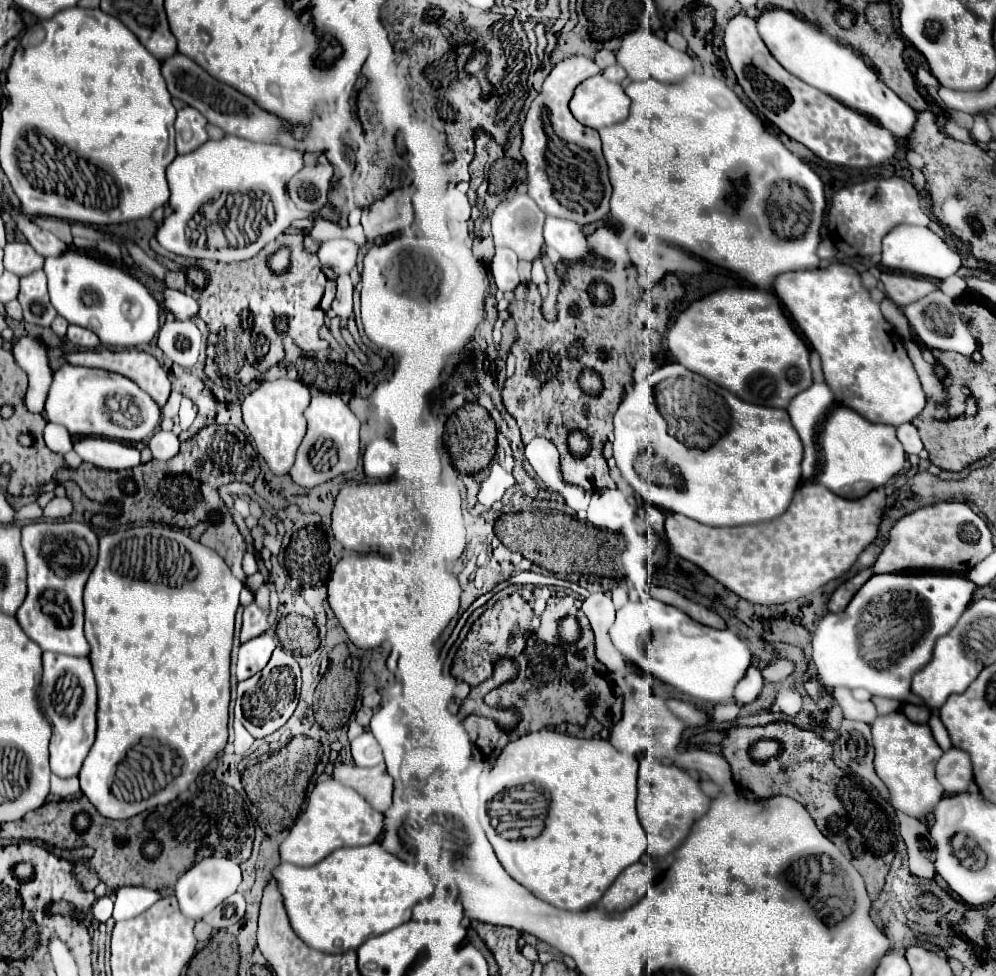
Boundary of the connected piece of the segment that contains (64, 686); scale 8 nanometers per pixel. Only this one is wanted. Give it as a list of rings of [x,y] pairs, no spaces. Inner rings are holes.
[[[43,653],[43,683],[39,691],[41,711],[53,725],[51,771],[61,777],[77,777],[79,769],[95,741],[97,731],[97,685],[87,657]]]

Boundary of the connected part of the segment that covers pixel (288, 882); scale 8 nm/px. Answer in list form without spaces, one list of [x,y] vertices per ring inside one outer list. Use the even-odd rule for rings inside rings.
[[[379,843],[337,849],[313,867],[281,863],[273,877],[283,893],[293,931],[309,947],[323,953],[357,949],[365,939],[395,929],[411,919],[415,903],[433,895],[431,875],[425,865],[401,861]]]

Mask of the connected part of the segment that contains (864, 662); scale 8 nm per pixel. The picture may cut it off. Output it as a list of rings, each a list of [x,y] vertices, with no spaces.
[[[887,573],[871,577],[853,597],[849,607],[841,613],[827,613],[817,621],[813,633],[813,661],[817,665],[817,679],[827,687],[863,687],[871,695],[889,699],[909,699],[911,677],[927,665],[931,659],[937,637],[947,635],[961,613],[973,599],[977,585],[967,577],[947,577],[947,575],[903,575]]]

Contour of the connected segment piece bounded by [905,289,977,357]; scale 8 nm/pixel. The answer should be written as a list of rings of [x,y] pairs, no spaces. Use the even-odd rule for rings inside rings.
[[[941,289],[921,297],[915,303],[909,303],[905,307],[905,317],[909,319],[911,327],[917,331],[919,339],[929,347],[929,349],[943,349],[943,351],[957,351],[963,355],[973,355],[977,351],[977,341],[969,335],[965,323],[959,317],[959,311],[953,303],[951,297],[947,297]],[[937,323],[937,325],[935,325]],[[963,325],[963,327],[961,327]]]

